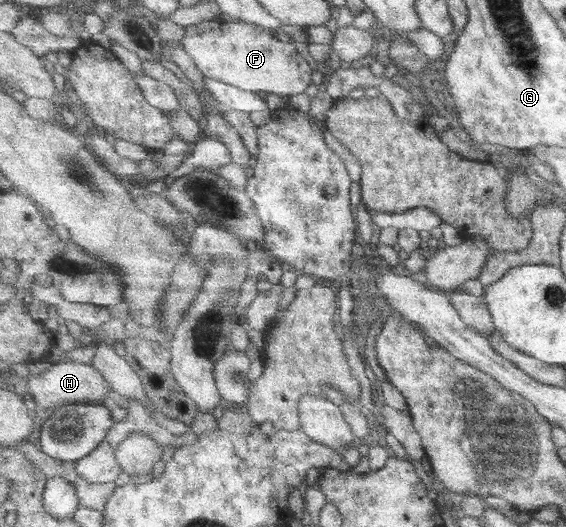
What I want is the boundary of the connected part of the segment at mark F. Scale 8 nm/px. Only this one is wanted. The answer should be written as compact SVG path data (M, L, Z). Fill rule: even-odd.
M226 17L184 28L182 47L206 78L222 80L244 91L264 91L284 97L304 93L312 83L314 70L281 34Z

